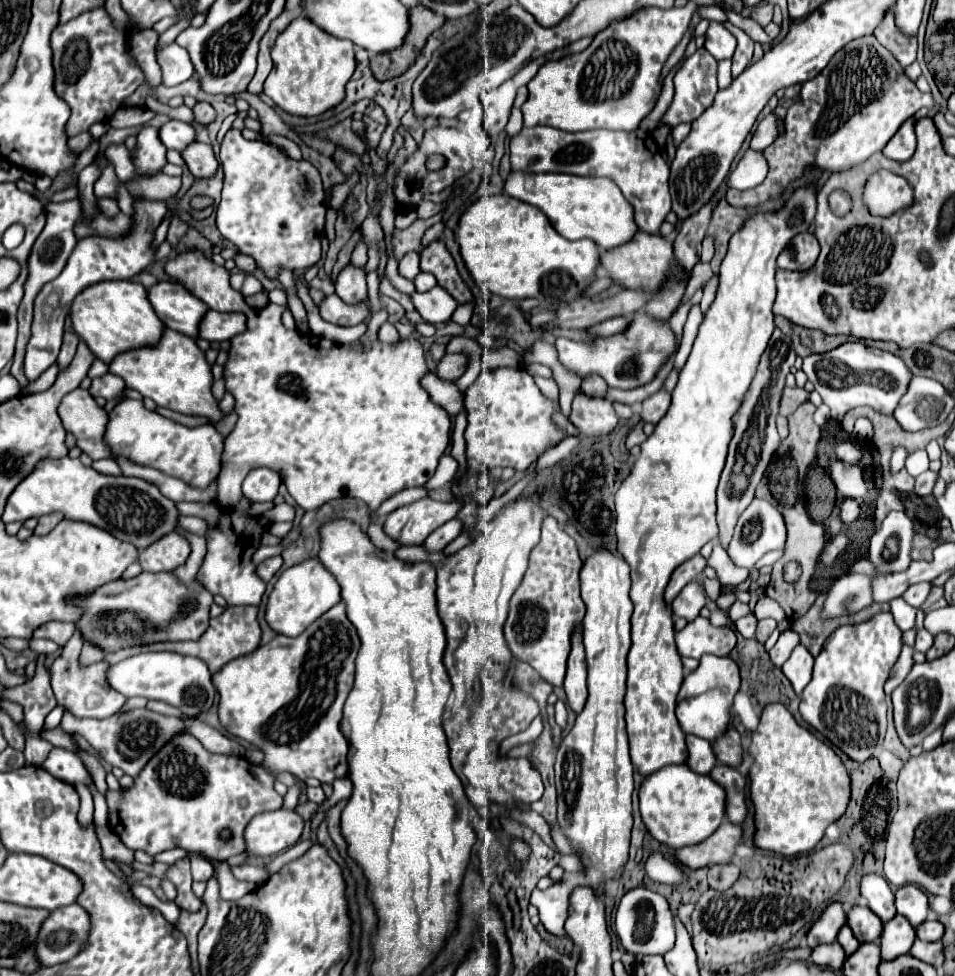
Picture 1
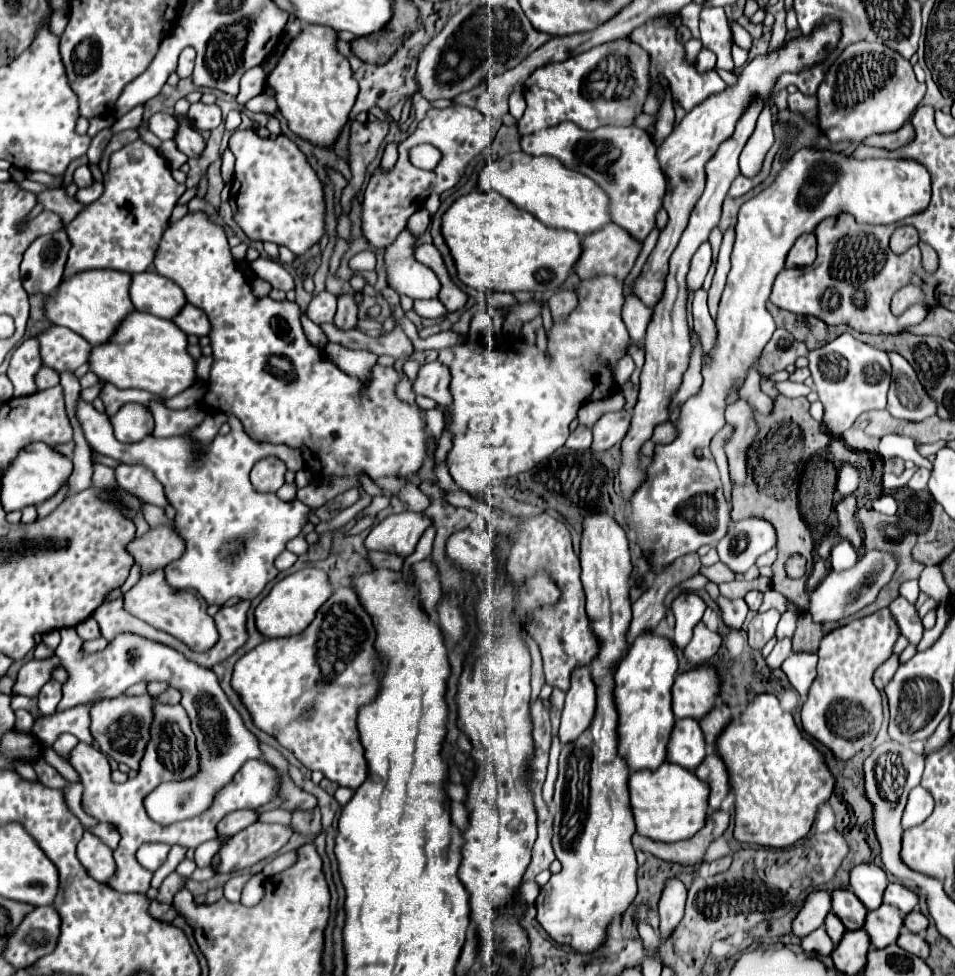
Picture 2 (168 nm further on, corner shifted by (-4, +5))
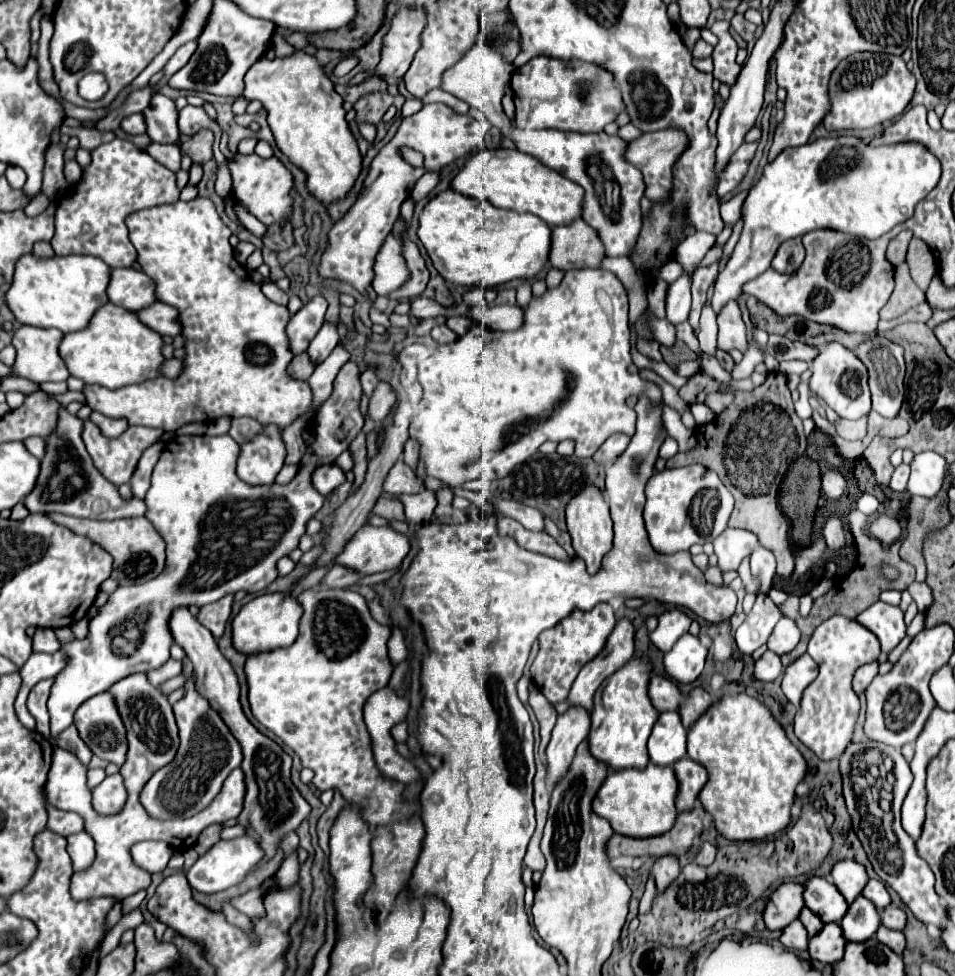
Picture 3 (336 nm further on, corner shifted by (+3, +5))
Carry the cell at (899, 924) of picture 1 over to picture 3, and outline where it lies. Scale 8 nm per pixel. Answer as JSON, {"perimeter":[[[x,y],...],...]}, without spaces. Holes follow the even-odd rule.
{"perimeter":[[[858,896],[850,906],[848,912],[844,914],[842,922],[842,936],[852,942],[864,942],[874,936],[874,932],[880,926],[880,914],[874,908],[870,900],[864,896]]]}

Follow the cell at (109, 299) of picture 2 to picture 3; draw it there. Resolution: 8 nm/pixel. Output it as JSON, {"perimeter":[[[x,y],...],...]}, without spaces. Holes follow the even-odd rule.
{"perimeter":[[[32,252],[18,258],[14,280],[4,296],[20,324],[38,328],[58,328],[60,332],[76,332],[88,326],[94,312],[108,302],[106,286],[110,268],[94,256],[52,256],[38,258]]]}

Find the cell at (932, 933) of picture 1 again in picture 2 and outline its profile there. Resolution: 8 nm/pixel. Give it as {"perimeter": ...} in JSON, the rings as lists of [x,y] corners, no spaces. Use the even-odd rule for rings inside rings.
{"perimeter":[[[913,910],[909,916],[905,916],[905,928],[915,934],[923,934],[927,926],[929,926],[929,918],[923,916],[919,910]]]}

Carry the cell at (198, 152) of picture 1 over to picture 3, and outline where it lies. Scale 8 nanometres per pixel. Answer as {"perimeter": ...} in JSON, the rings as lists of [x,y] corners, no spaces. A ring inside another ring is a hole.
{"perimeter":[[[154,94],[150,106],[142,110],[146,118],[146,134],[158,144],[174,144],[180,136],[178,132],[178,110],[170,98],[164,94]]]}

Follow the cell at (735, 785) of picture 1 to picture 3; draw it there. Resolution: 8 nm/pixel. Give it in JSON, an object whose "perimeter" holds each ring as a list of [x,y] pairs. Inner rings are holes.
{"perimeter":[[[690,758],[678,760],[674,766],[674,774],[678,778],[678,794],[676,794],[676,810],[684,812],[694,806],[698,792],[706,784],[706,768],[696,764]]]}

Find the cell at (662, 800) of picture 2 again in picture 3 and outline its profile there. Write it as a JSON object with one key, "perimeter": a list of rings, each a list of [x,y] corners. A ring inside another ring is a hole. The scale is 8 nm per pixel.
{"perimeter":[[[650,762],[644,770],[626,768],[618,772],[608,772],[606,780],[602,782],[602,788],[594,796],[592,810],[600,818],[606,818],[616,834],[632,838],[648,838],[654,834],[664,834],[674,826],[676,788],[678,782],[670,766],[654,766]]]}

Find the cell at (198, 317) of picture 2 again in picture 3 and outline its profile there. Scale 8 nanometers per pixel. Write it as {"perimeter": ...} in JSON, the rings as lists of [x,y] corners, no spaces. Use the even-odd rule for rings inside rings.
{"perimeter":[[[154,302],[148,308],[142,308],[136,312],[142,322],[146,322],[146,326],[150,326],[154,332],[162,334],[162,336],[178,336],[180,332],[180,324],[178,324],[178,310],[170,308],[162,302]]]}

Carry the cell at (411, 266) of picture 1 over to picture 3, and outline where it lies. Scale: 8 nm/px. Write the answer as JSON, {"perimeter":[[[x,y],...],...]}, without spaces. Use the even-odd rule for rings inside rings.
{"perimeter":[[[428,172],[426,176],[422,176],[422,178],[416,182],[416,188],[414,188],[414,192],[412,192],[412,198],[418,202],[418,200],[424,198],[436,184],[438,184],[438,174],[436,174],[436,172]]]}

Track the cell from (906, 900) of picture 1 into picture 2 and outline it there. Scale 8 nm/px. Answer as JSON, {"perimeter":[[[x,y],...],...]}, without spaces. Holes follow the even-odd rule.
{"perimeter":[[[889,884],[885,890],[885,896],[883,896],[883,902],[897,906],[903,916],[913,912],[915,908],[919,908],[919,896],[901,884]]]}

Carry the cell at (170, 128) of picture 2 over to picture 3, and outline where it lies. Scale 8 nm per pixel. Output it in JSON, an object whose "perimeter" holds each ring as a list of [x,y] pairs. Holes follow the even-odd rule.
{"perimeter":[[[132,114],[132,116],[126,116],[122,122],[120,122],[120,128],[128,134],[144,134],[146,132],[146,124],[144,124],[144,116],[142,114]]]}

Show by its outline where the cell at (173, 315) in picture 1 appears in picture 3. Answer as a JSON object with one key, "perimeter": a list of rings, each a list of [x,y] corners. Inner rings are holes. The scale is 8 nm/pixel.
{"perimeter":[[[114,268],[106,296],[108,302],[130,312],[138,312],[156,302],[154,282],[136,268]]]}

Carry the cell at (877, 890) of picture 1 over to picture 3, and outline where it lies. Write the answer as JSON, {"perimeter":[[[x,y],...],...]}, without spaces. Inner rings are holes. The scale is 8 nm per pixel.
{"perimeter":[[[840,860],[840,862],[836,862],[832,866],[830,876],[834,880],[834,886],[846,898],[848,904],[852,904],[854,898],[862,894],[862,888],[868,882],[866,868],[862,864],[858,864],[858,862],[854,862],[854,860]]]}

